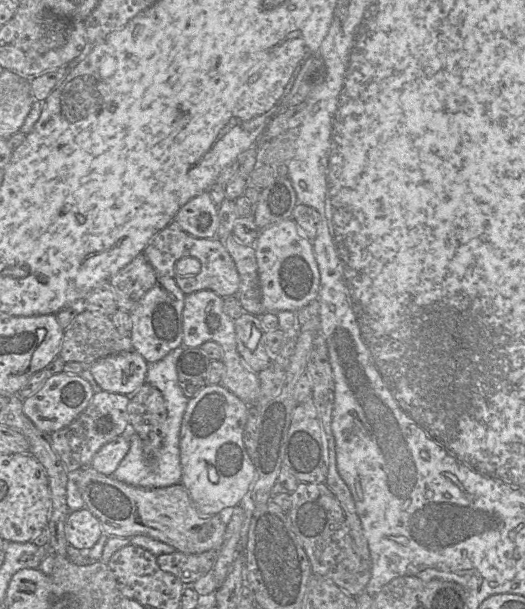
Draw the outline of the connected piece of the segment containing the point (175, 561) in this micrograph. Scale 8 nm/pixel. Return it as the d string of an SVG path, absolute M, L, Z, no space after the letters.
M209 550L197 554L175 551L157 556L159 567L176 576L184 585L192 585L215 565L218 551Z

